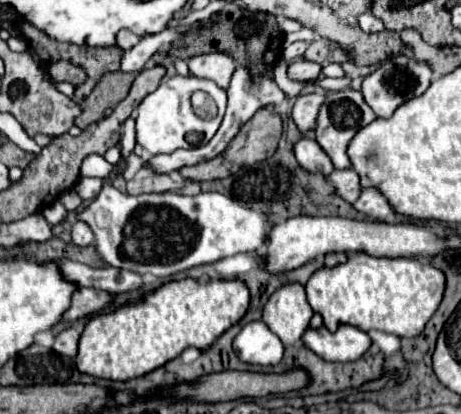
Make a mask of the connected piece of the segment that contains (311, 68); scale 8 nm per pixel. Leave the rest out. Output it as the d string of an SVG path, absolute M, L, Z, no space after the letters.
M299 59L299 61L293 61L289 65L289 77L295 79L295 81L309 81L309 79L317 79L321 75L321 65L319 63L313 63L313 61L307 61L307 59Z

